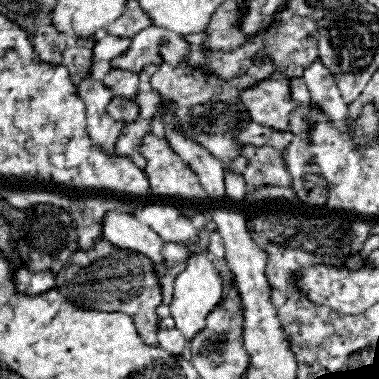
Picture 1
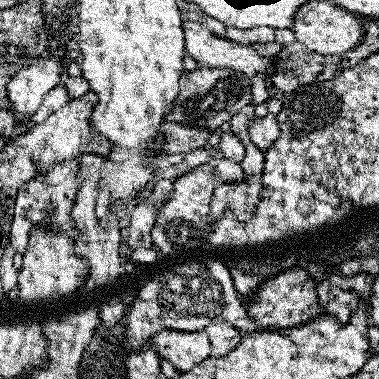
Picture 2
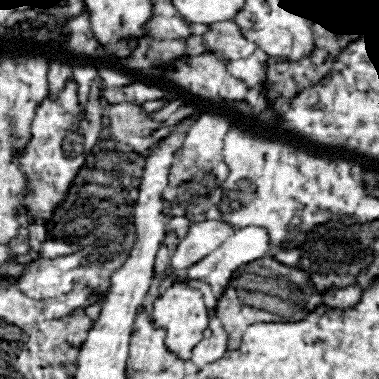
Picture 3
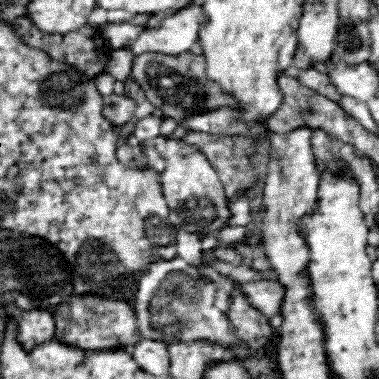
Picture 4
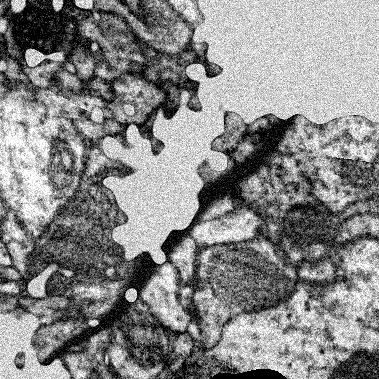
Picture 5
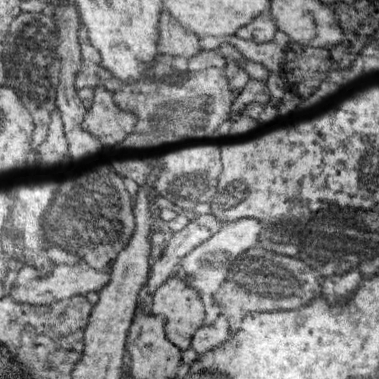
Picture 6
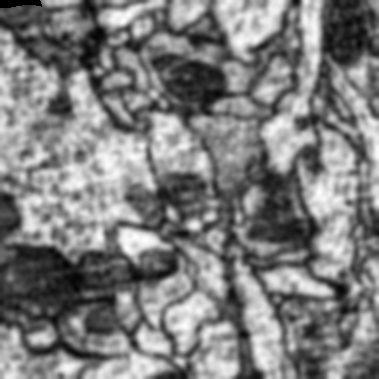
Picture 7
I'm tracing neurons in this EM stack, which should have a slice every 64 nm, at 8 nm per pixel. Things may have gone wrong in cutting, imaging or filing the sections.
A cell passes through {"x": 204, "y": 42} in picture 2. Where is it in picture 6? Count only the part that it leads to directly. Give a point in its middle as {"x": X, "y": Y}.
{"x": 172, "y": 40}

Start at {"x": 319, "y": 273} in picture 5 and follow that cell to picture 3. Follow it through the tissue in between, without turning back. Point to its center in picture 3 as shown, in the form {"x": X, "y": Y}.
{"x": 343, "y": 299}

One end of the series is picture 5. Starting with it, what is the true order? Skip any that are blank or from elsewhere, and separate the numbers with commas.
5, 1, 3, 6, 7, 4, 2

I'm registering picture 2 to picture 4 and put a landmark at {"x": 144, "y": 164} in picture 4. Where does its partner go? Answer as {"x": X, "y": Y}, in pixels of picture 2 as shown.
{"x": 238, "y": 184}

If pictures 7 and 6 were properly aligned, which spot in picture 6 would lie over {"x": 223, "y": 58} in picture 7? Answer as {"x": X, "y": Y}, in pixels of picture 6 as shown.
{"x": 155, "y": 95}

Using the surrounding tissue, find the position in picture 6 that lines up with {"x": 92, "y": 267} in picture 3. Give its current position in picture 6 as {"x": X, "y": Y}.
{"x": 91, "y": 251}

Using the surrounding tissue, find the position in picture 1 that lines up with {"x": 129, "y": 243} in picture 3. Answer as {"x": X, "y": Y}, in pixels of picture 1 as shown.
{"x": 249, "y": 224}

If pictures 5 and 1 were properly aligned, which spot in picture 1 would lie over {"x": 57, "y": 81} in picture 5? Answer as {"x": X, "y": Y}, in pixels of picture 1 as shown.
{"x": 338, "y": 83}

